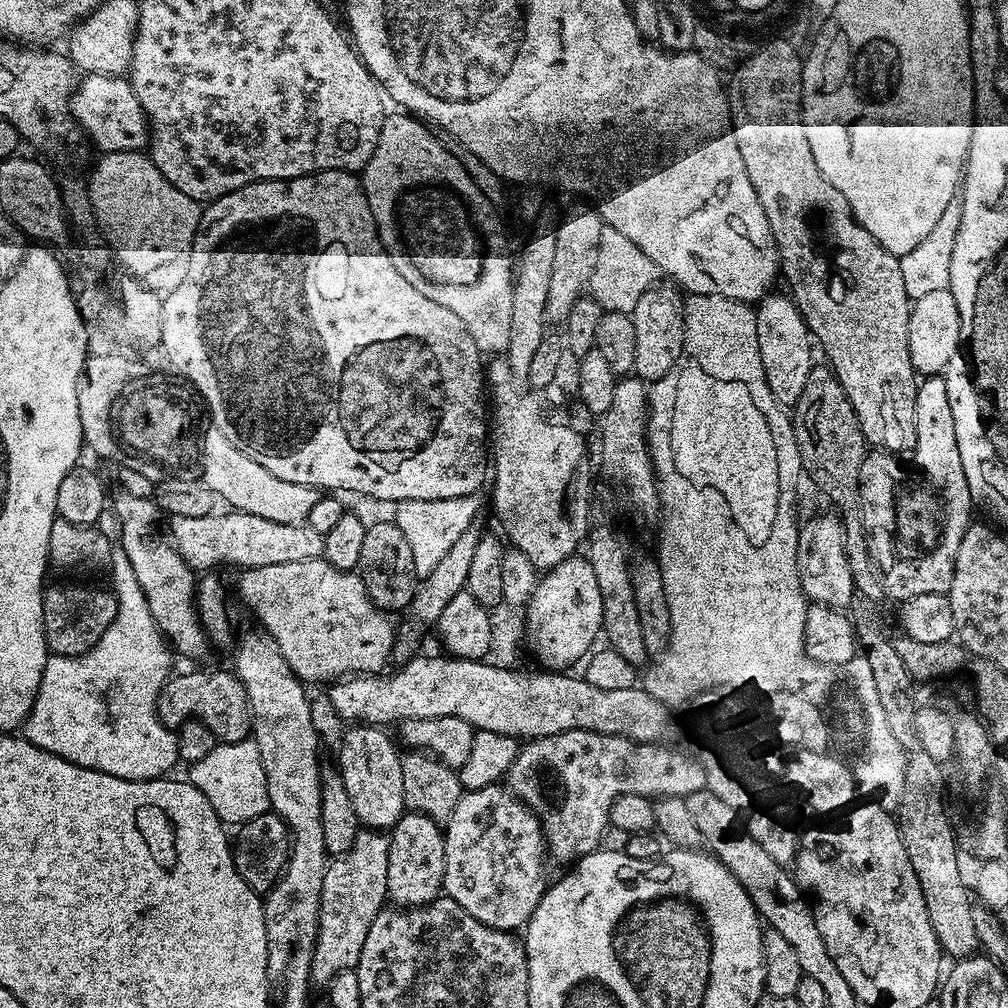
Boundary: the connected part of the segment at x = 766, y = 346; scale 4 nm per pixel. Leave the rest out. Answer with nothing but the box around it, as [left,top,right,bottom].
[755,294,814,406]

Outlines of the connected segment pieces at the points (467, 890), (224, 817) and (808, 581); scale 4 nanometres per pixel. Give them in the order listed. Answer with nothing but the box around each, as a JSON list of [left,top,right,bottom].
[[443,784,550,933],[190,738,269,826],[797,511,857,609]]

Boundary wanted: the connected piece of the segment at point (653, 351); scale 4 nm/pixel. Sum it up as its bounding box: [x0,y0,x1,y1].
[630,286,684,382]

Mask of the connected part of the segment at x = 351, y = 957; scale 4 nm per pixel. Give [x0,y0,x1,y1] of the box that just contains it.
[312,830,389,986]

